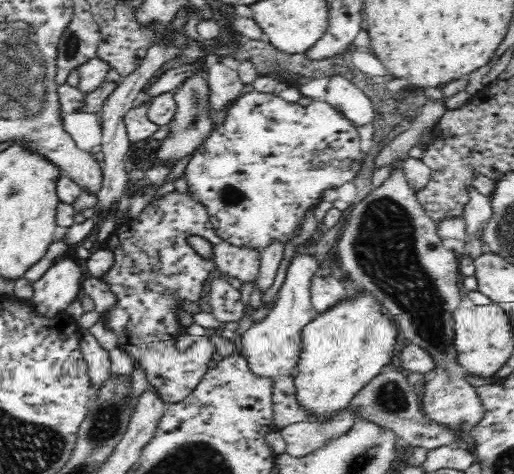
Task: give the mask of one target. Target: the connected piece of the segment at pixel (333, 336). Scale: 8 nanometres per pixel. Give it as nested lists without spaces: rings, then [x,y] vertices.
[[[370,292],[349,297],[320,313],[301,331],[301,352],[294,367],[298,403],[311,413],[312,422],[332,419],[350,405],[356,393],[386,369],[394,355],[398,334],[395,322]]]

